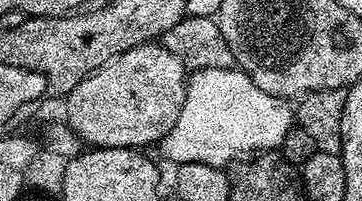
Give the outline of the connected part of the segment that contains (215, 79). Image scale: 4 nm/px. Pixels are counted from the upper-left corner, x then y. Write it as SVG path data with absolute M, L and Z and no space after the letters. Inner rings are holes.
M239 68L197 69L188 78L186 103L182 105L182 115L178 115L178 123L174 123L172 130L159 142L158 149L164 152L166 160L172 161L173 166L206 163L228 167L245 155L252 155L257 151L272 151L283 146L285 138L293 128L293 106L283 97L275 97L262 91L262 87L253 83L248 74Z

